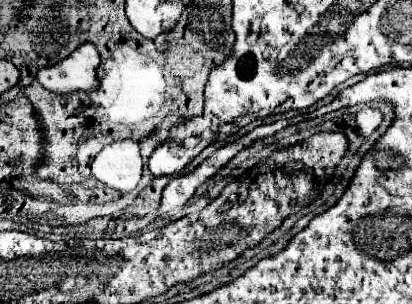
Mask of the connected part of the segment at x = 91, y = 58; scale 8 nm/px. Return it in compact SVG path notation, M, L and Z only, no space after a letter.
M83 42L71 56L51 68L39 68L37 80L51 92L69 94L73 90L95 90L99 52L91 42Z

